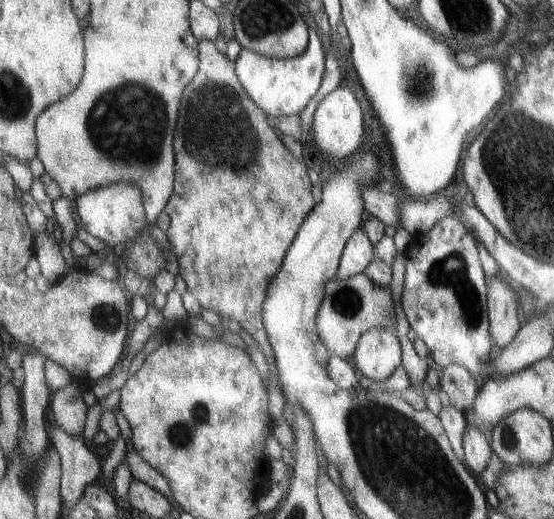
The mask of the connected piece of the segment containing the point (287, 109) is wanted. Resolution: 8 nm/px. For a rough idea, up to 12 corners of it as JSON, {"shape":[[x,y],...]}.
{"shape":[[317,31],[302,56],[242,49],[235,67],[267,116],[301,115],[322,88]]}

